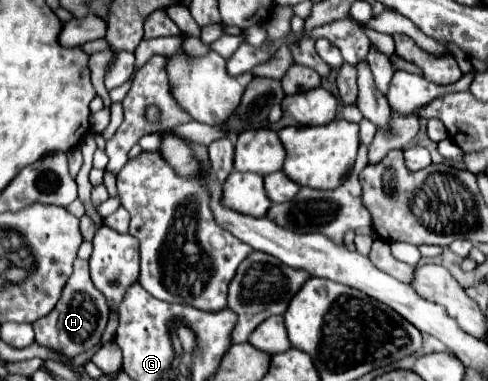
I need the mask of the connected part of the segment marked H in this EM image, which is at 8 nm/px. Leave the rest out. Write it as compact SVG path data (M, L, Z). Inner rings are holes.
M76 259L74 261L74 273L70 275L70 279L64 287L58 305L50 311L50 315L46 315L34 323L36 343L50 347L50 349L54 349L66 357L76 357L76 355L92 349L100 341L106 323L108 323L106 299L90 281L88 261Z

